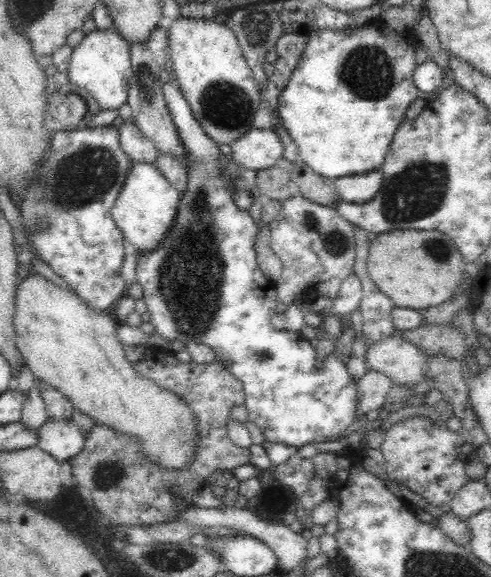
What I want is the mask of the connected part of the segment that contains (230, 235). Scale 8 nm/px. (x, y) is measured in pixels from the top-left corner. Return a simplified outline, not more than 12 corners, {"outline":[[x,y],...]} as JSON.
{"outline":[[177,83],[187,187],[137,255],[152,335],[205,344],[271,443],[339,440],[356,380],[277,331],[260,224]]}

